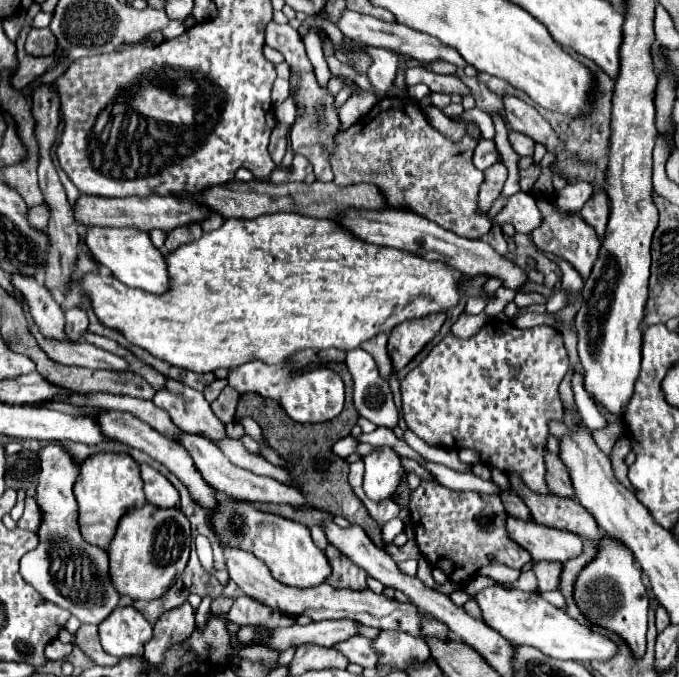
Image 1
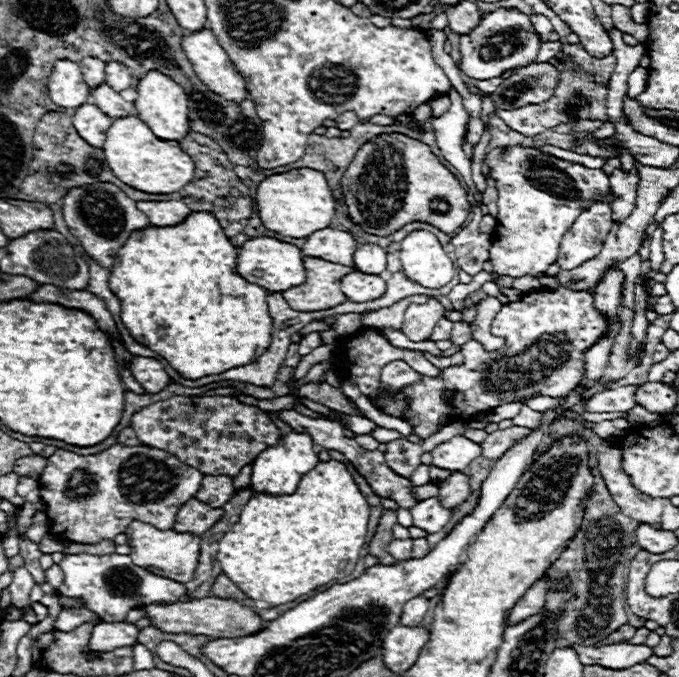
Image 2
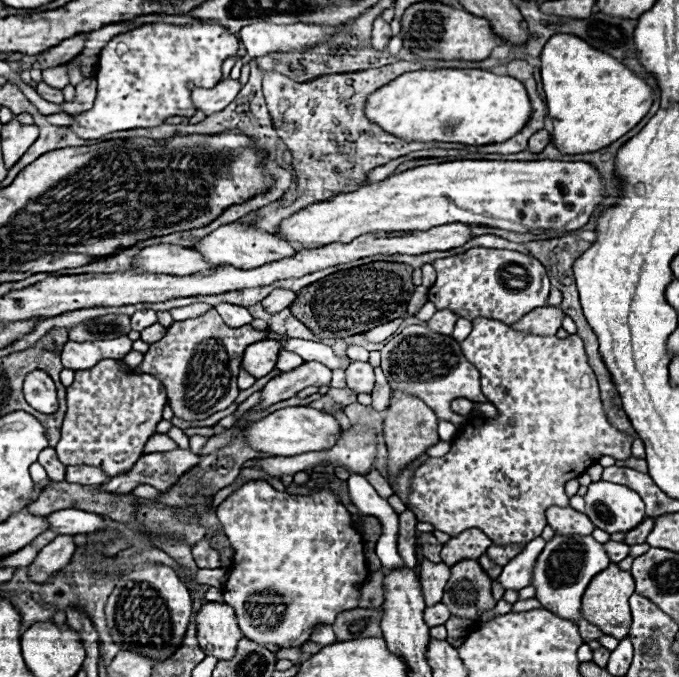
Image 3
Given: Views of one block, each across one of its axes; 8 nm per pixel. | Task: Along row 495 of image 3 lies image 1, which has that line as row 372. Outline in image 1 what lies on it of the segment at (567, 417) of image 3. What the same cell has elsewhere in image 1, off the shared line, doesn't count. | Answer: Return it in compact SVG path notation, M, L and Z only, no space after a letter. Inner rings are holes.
M490 320L476 336L468 340L460 340L448 334L414 370L408 372L408 376L400 382L402 414L406 426L428 446L448 450L472 448L482 456L486 464L506 474L518 474L532 492L546 496L550 494L548 484L544 484L544 452L550 436L548 422L564 420L558 386L568 368L570 364L564 340L556 328L534 326L528 330L520 330L512 324Z

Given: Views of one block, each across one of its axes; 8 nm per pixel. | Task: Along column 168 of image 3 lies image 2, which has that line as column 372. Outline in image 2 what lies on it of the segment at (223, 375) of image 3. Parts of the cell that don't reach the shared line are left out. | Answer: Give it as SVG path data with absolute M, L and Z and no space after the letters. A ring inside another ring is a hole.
M366 328L366 330L362 330L362 332L356 332L356 334L344 338L344 340L338 344L334 356L338 358L340 376L346 378L350 384L356 384L358 390L360 390L364 396L368 396L380 412L384 412L384 414L388 414L388 416L394 416L394 418L402 418L402 416L404 416L404 412L408 410L408 402L406 402L404 396L392 394L392 392L388 392L388 390L382 388L382 384L380 384L380 380L378 380L378 374L382 372L382 368L384 368L388 362L404 360L404 362L410 364L410 368L414 368L418 374L426 374L426 376L436 376L436 374L440 374L440 368L436 368L430 360L426 360L424 352L420 352L420 350L402 350L402 348L392 346L392 344L382 336L382 332L380 332L378 328Z

